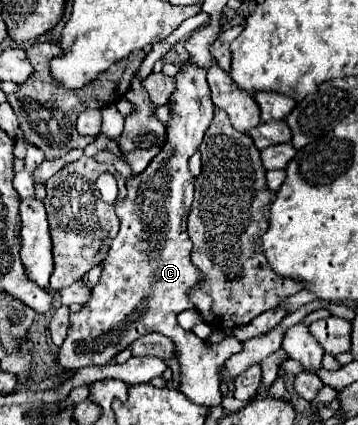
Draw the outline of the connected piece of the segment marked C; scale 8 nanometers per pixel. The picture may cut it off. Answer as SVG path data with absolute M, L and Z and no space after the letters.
M192 59L180 65L174 83L176 89L168 103L170 121L166 123L166 145L162 145L148 169L126 181L128 195L114 203L120 231L102 263L100 283L92 289L92 299L80 313L70 315L68 337L58 351L58 361L68 371L88 365L106 365L140 335L156 331L178 345L182 393L194 403L214 407L222 401L220 369L228 357L242 351L242 343L222 341L208 345L196 335L186 333L176 321L184 309L194 307L190 305L188 293L190 287L200 281L200 273L190 261L192 241L186 231L194 195L194 177L188 171L188 159L202 143L204 131L212 121L214 103L206 83L206 69L198 67Z

